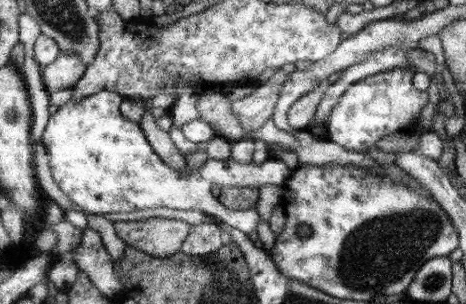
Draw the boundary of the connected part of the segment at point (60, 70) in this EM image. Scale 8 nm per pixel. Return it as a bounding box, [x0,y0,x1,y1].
[41,51,87,94]

